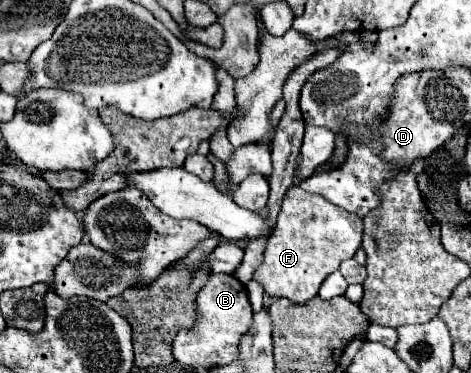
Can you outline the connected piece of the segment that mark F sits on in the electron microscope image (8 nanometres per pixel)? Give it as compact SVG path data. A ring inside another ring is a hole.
M299 186L289 188L289 192L283 198L283 206L275 224L275 230L271 232L267 240L267 248L263 254L263 264L255 270L253 280L259 282L265 288L265 294L275 298L287 298L293 304L307 304L311 298L317 296L323 280L339 270L339 264L347 258L353 258L355 252L361 248L363 238L363 220L357 214L351 214L326 199L311 192L301 190Z

